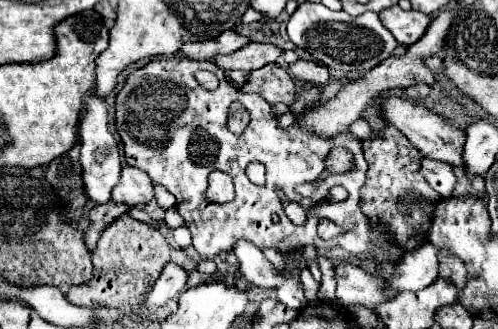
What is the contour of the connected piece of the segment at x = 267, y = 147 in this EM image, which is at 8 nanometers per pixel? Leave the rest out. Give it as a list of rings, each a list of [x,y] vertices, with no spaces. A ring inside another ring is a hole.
[[[170,56],[170,58],[154,58],[150,60],[144,68],[134,70],[124,88],[118,92],[116,96],[116,128],[118,134],[124,142],[124,154],[126,154],[126,162],[134,168],[144,170],[154,184],[162,184],[168,192],[172,192],[178,200],[176,208],[182,214],[182,218],[186,220],[186,228],[192,232],[192,246],[196,248],[196,252],[202,258],[214,258],[220,252],[228,252],[232,250],[232,244],[240,238],[254,242],[260,250],[264,248],[274,248],[278,252],[294,252],[298,248],[306,248],[306,246],[314,246],[318,250],[328,250],[334,244],[346,248],[346,252],[358,256],[364,252],[370,252],[378,262],[396,262],[402,256],[402,248],[398,248],[396,244],[384,242],[384,236],[370,230],[368,218],[362,214],[360,210],[360,188],[364,186],[366,180],[366,160],[362,156],[362,142],[352,134],[352,132],[342,132],[336,134],[334,138],[322,138],[316,136],[308,130],[302,130],[298,124],[292,124],[290,128],[280,128],[276,118],[272,116],[270,104],[266,100],[262,100],[256,94],[240,94],[240,102],[246,106],[246,110],[250,112],[250,124],[244,130],[244,134],[234,136],[228,126],[228,110],[230,104],[238,100],[238,90],[226,80],[224,72],[220,68],[216,68],[214,62],[196,62],[196,60],[188,60],[188,58],[178,58],[178,56]],[[196,70],[210,70],[218,76],[220,86],[214,92],[204,90],[196,80],[194,80],[194,72]],[[334,146],[342,146],[346,150],[352,152],[354,156],[354,166],[348,172],[340,172],[340,174],[328,174],[324,160],[330,154],[330,148]],[[250,162],[262,162],[266,166],[266,184],[264,186],[256,186],[248,180],[246,176],[246,166]],[[212,170],[222,170],[226,174],[232,176],[234,180],[234,188],[236,188],[236,196],[232,202],[226,204],[216,204],[212,200],[208,200],[206,196],[206,186],[208,186],[208,174]],[[314,182],[314,194],[312,198],[306,198],[302,194],[296,192],[296,186],[300,184],[310,184]],[[334,186],[344,186],[348,190],[348,198],[342,202],[334,202],[334,204],[322,204],[316,206],[316,202],[324,200],[328,196],[328,190]],[[276,188],[280,188],[286,196],[288,202],[298,202],[302,208],[306,208],[308,212],[308,220],[302,226],[296,226],[294,222],[290,222],[290,218],[284,212],[284,202],[278,196]],[[320,218],[328,218],[334,220],[334,224],[338,224],[344,232],[338,234],[334,240],[322,240],[316,234],[316,226]]]

